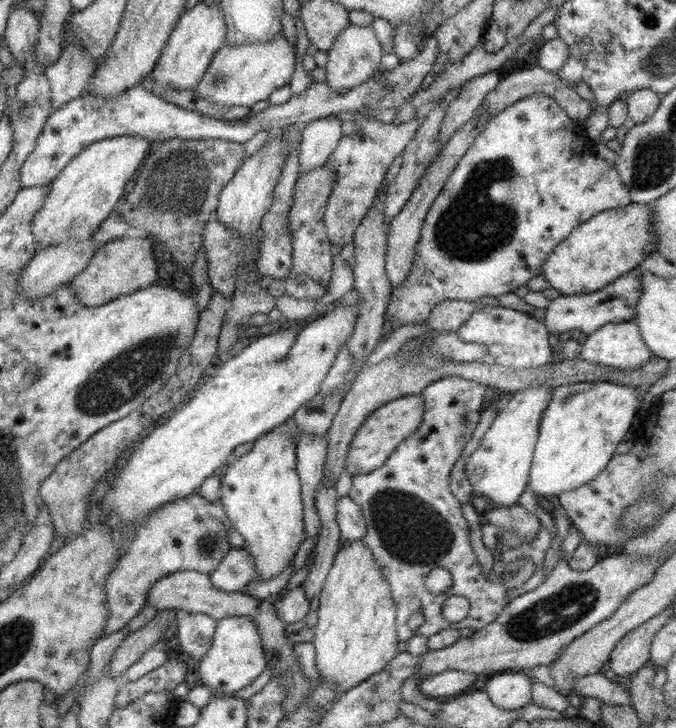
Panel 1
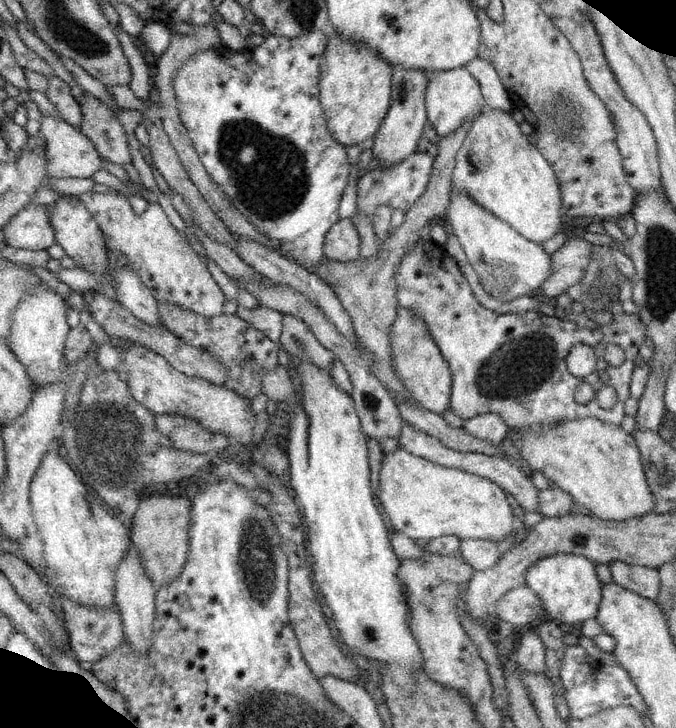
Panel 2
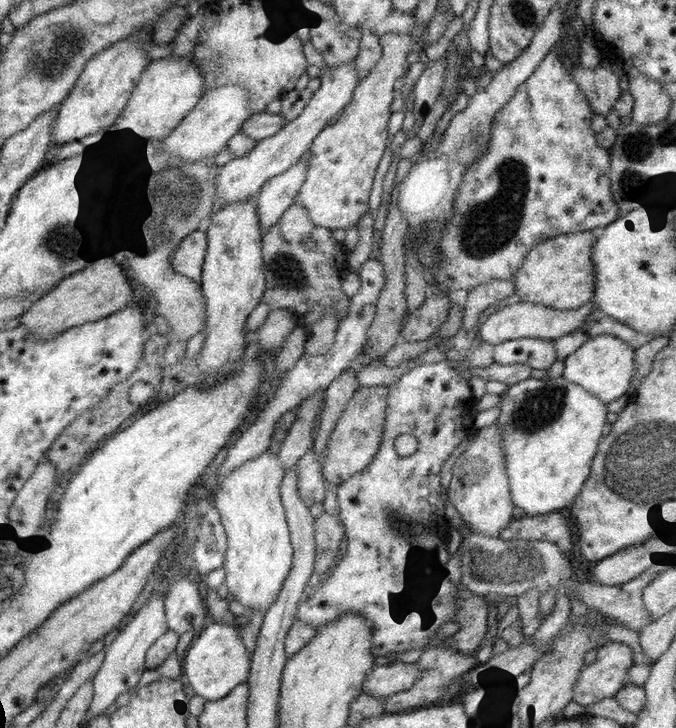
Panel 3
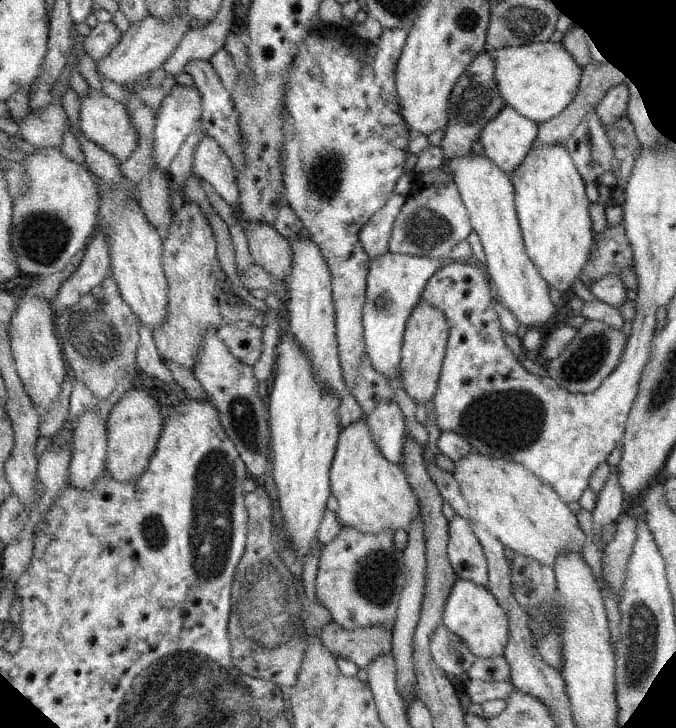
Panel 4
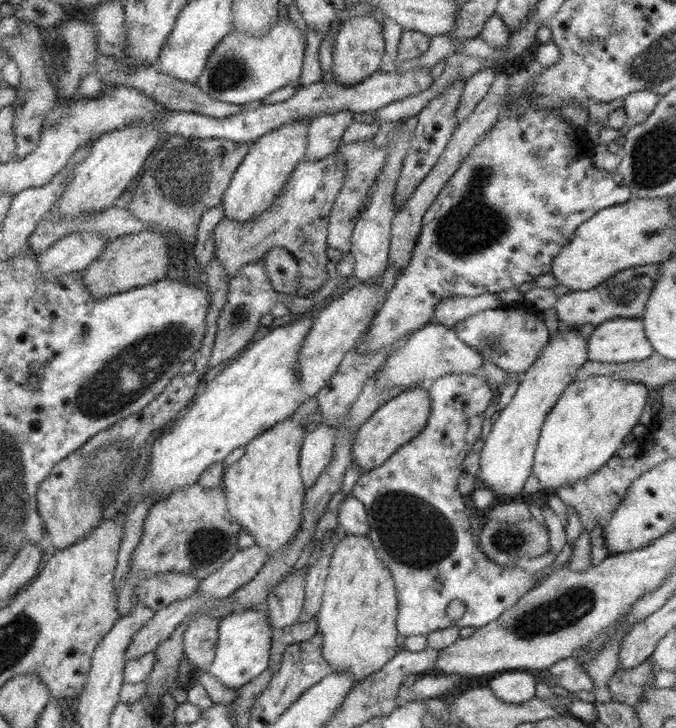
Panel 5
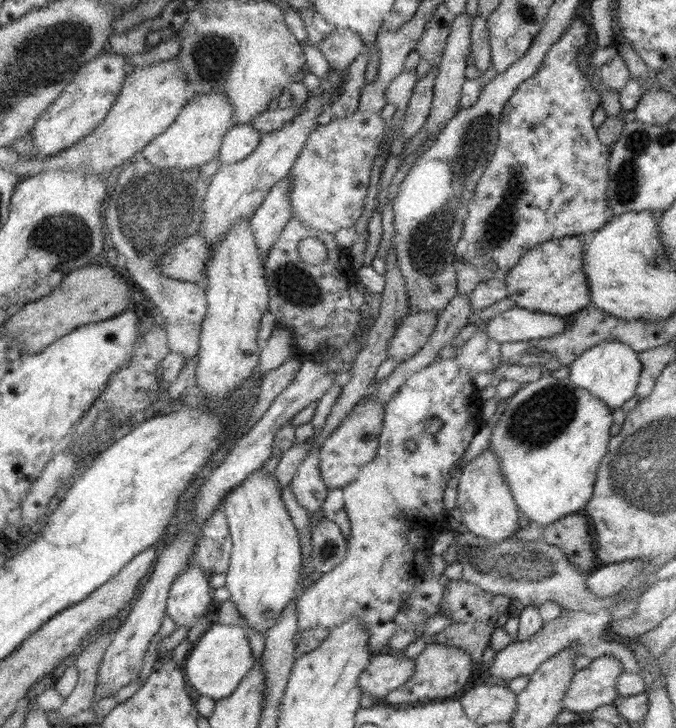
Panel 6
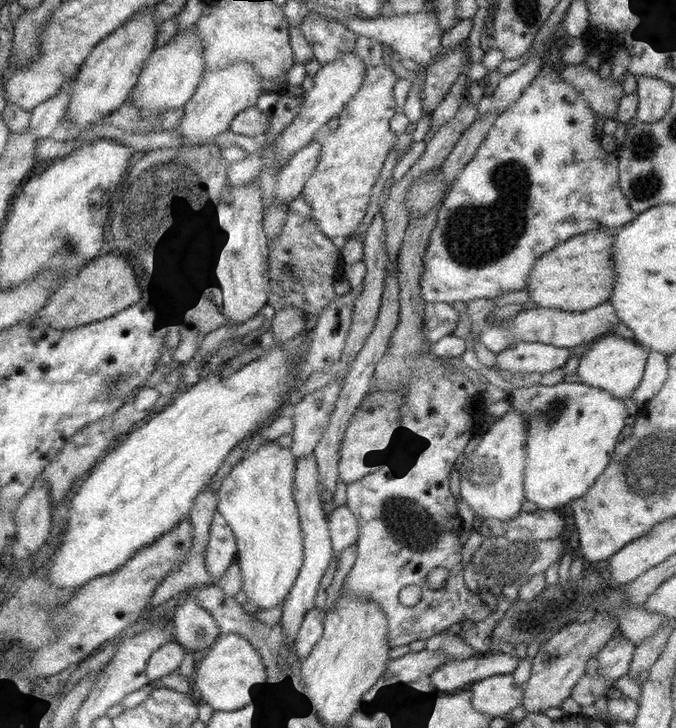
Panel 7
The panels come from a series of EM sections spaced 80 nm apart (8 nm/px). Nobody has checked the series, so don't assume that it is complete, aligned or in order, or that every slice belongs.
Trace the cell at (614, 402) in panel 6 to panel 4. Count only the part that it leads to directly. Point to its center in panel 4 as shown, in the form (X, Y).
(507, 140)

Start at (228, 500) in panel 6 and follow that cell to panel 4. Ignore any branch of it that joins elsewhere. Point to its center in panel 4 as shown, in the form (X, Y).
(372, 495)

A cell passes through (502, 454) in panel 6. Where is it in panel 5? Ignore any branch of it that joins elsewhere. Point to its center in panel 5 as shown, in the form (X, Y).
(584, 428)

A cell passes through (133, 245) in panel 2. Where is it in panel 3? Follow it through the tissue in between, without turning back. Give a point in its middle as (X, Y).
(344, 156)

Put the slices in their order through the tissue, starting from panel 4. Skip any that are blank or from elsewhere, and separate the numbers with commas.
4, 5, 1, 2, 7, 3, 6

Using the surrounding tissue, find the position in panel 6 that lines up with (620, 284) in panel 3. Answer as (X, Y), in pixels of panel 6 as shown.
(624, 282)

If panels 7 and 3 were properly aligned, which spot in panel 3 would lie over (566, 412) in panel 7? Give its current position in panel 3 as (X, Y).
(554, 409)

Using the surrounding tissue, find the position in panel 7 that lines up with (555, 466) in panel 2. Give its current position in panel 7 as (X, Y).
(338, 607)

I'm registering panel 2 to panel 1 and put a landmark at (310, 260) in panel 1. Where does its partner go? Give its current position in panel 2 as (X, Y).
(232, 342)

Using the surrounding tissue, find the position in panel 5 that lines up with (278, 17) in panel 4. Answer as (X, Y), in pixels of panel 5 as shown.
(553, 89)

